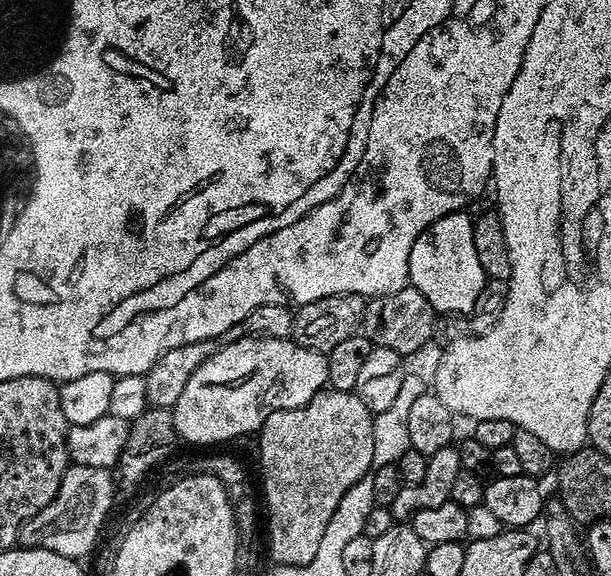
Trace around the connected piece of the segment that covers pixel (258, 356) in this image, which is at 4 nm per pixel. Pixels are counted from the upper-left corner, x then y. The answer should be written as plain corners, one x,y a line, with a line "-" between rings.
250,335
244,336
241,340
236,340
230,344
221,344
215,354
211,354
211,358
207,358
207,362
203,362
203,366
199,366
199,370
195,370
195,374
191,374
191,378
187,380
187,386
183,386
183,394
179,394
179,402
175,402
175,406
171,409
173,413
173,421
175,422
175,430
178,437
182,441
185,440
189,444
221,444
224,440
233,440
236,436
245,436
248,432
256,433
264,424
265,419
276,412
286,412
292,408
303,406
307,402
311,402
311,398
315,398
315,394
319,394
329,383
329,361
326,353
316,352
315,350
307,350
303,346
299,346
292,338
287,340
274,340
272,338
254,338

